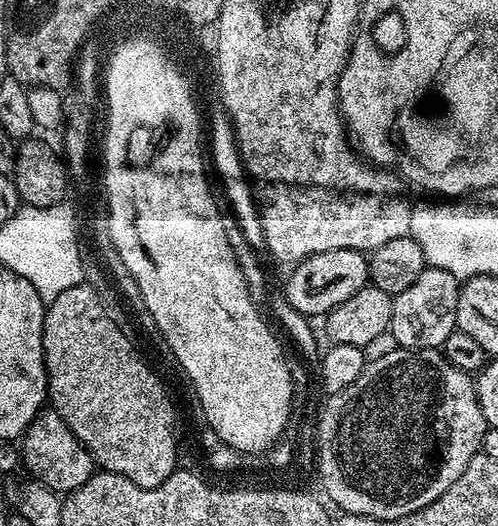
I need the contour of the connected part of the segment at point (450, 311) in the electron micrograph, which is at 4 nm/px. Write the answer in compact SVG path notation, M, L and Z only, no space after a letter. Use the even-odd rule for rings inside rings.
M425 268L406 291L395 294L392 298L392 324L391 333L397 339L399 348L413 351L436 351L447 341L447 337L456 329L456 308L458 307L458 295L461 282L450 271Z

